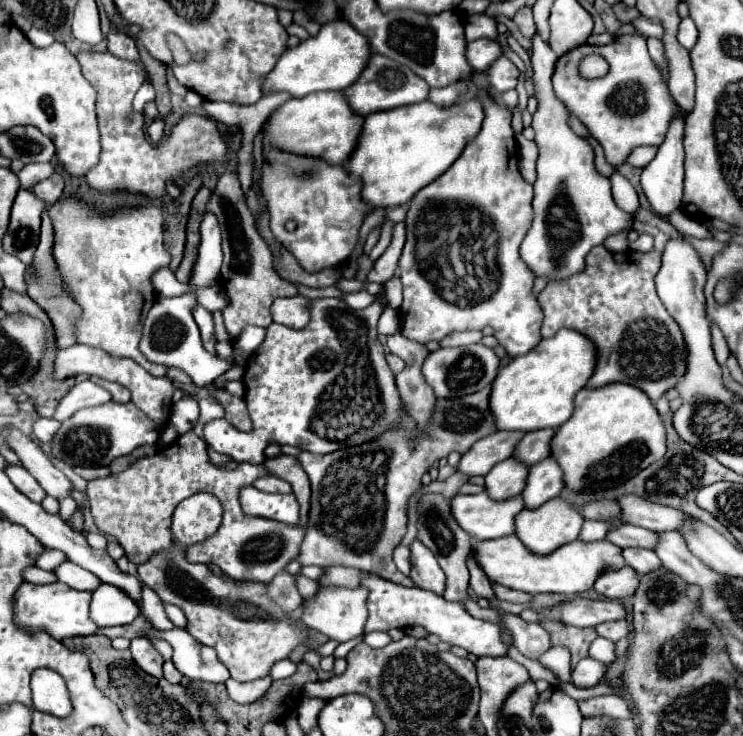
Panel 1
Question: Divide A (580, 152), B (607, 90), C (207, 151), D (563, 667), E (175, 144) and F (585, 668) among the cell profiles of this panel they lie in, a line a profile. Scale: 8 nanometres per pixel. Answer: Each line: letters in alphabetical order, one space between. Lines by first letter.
A
B
C E
D
F

